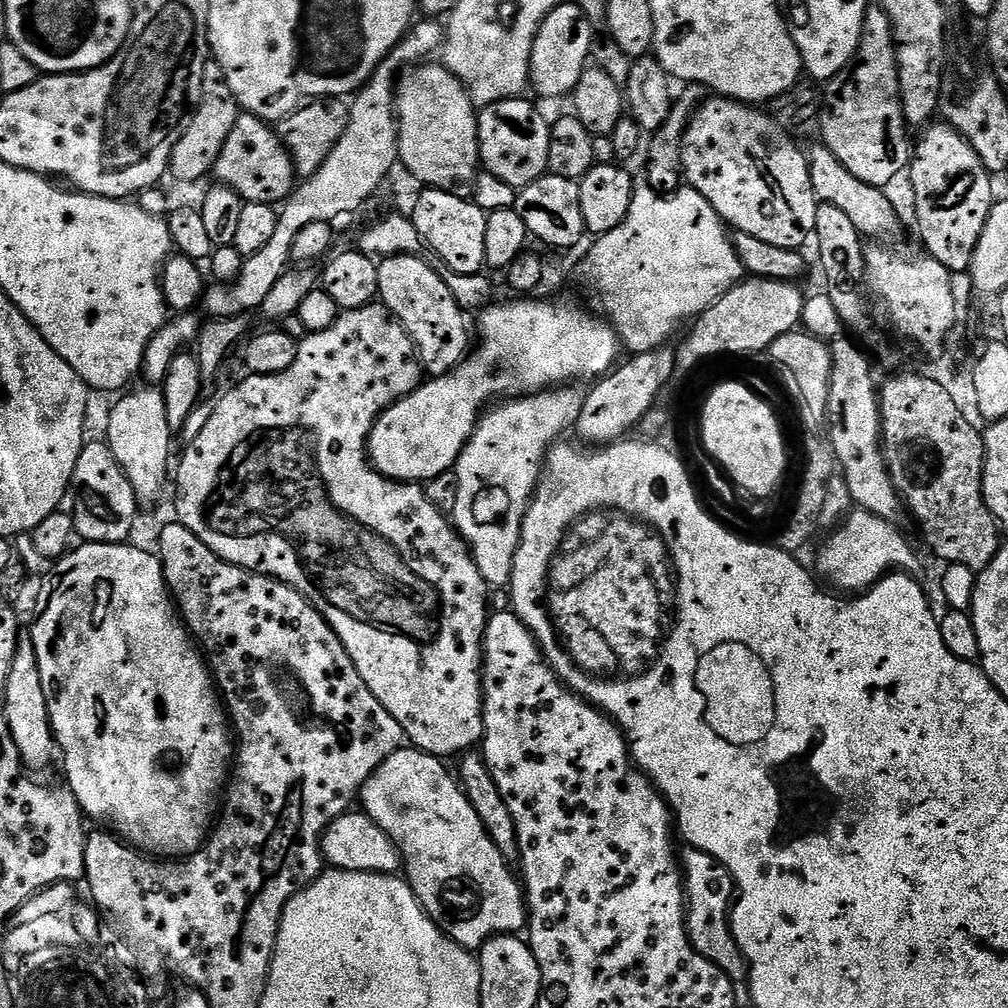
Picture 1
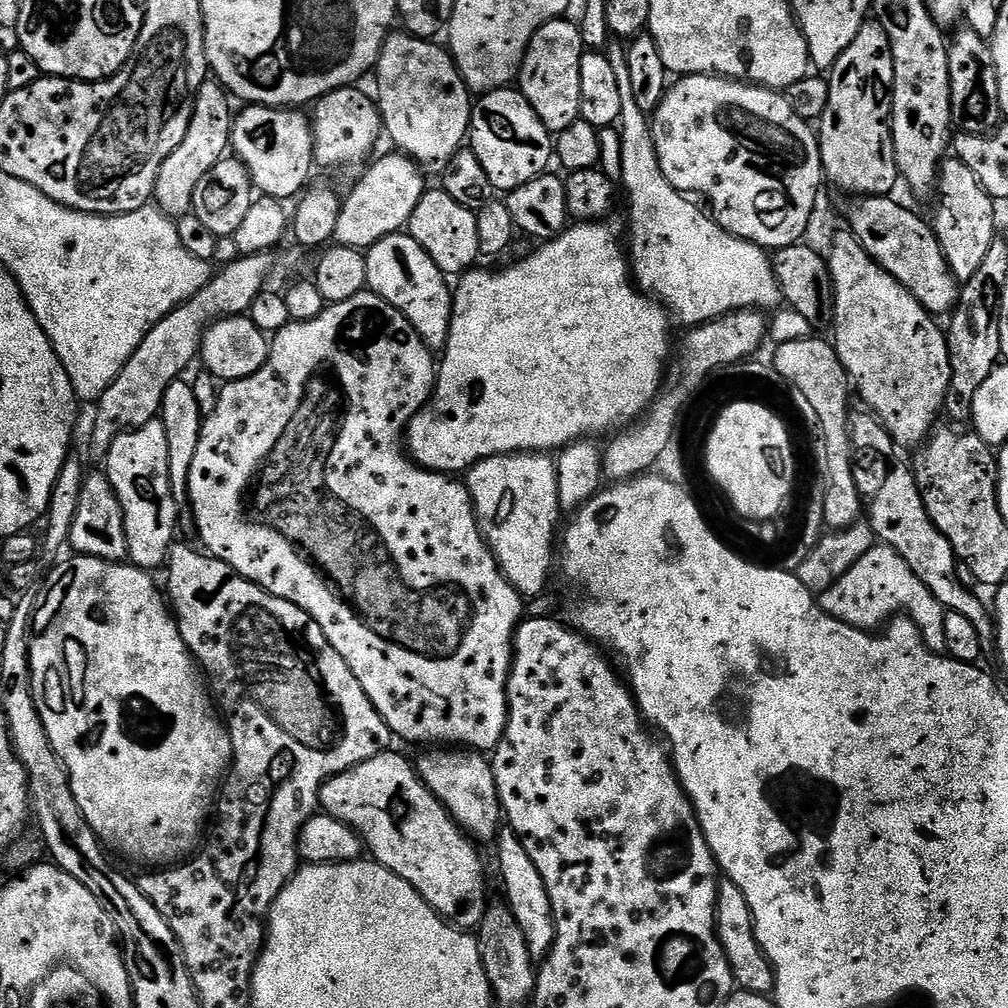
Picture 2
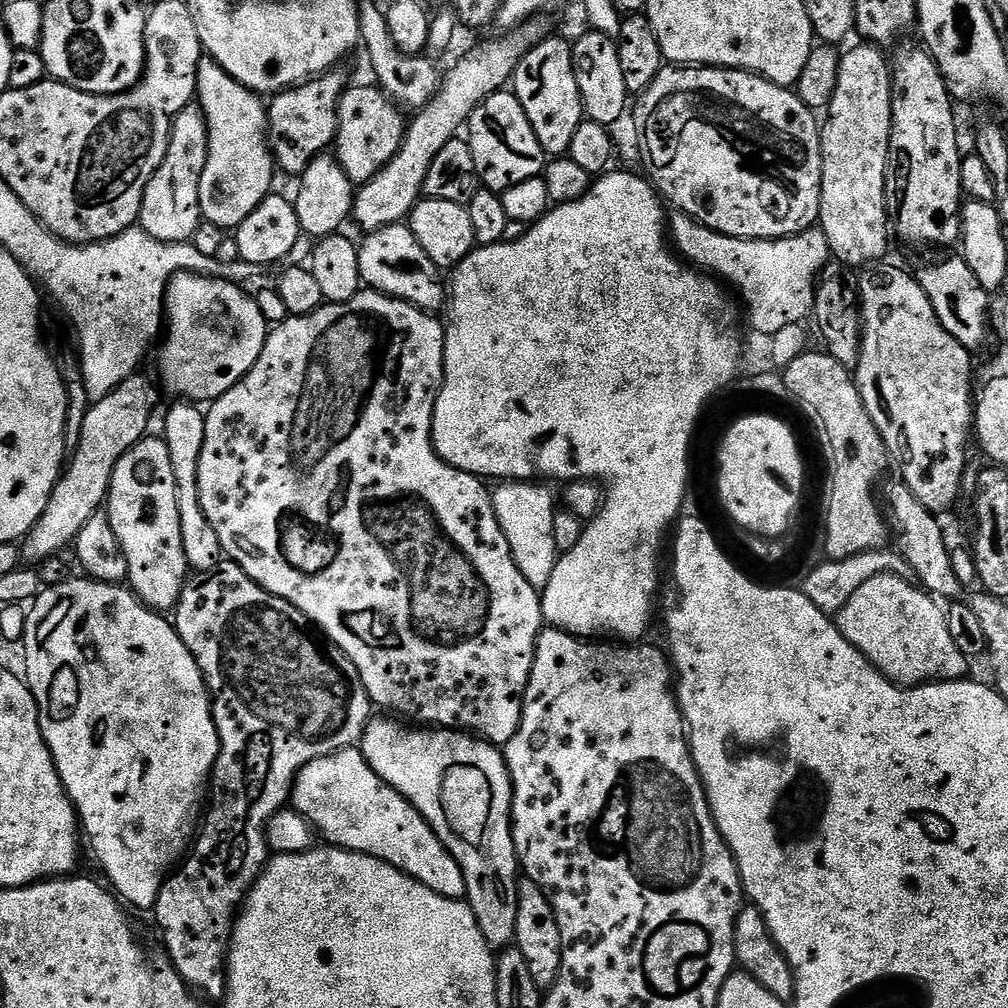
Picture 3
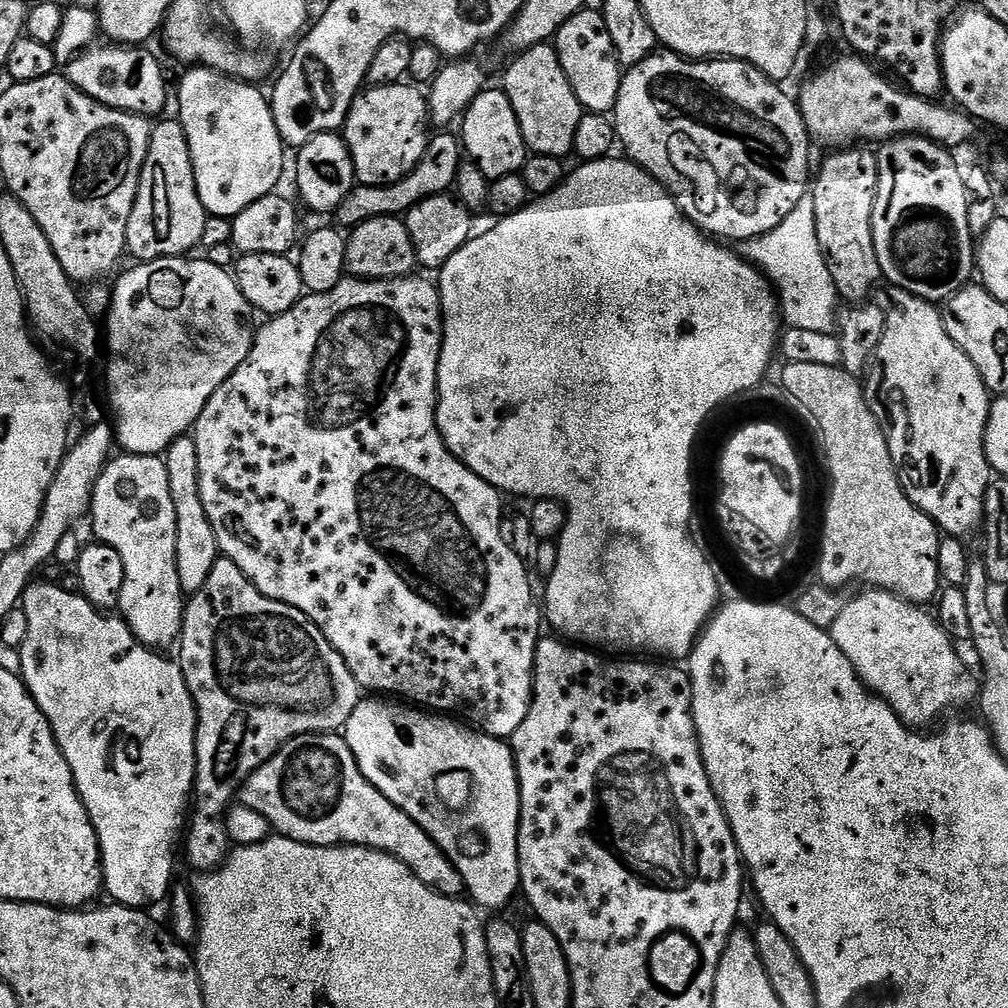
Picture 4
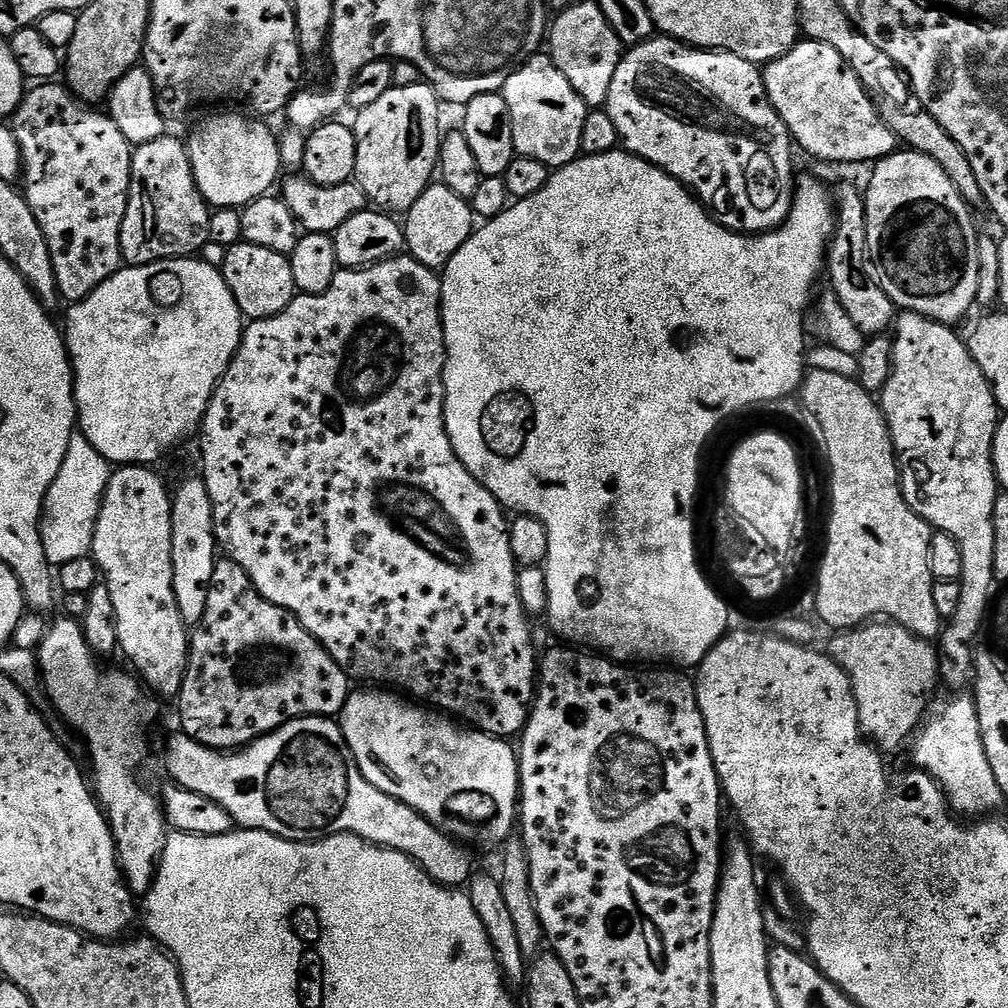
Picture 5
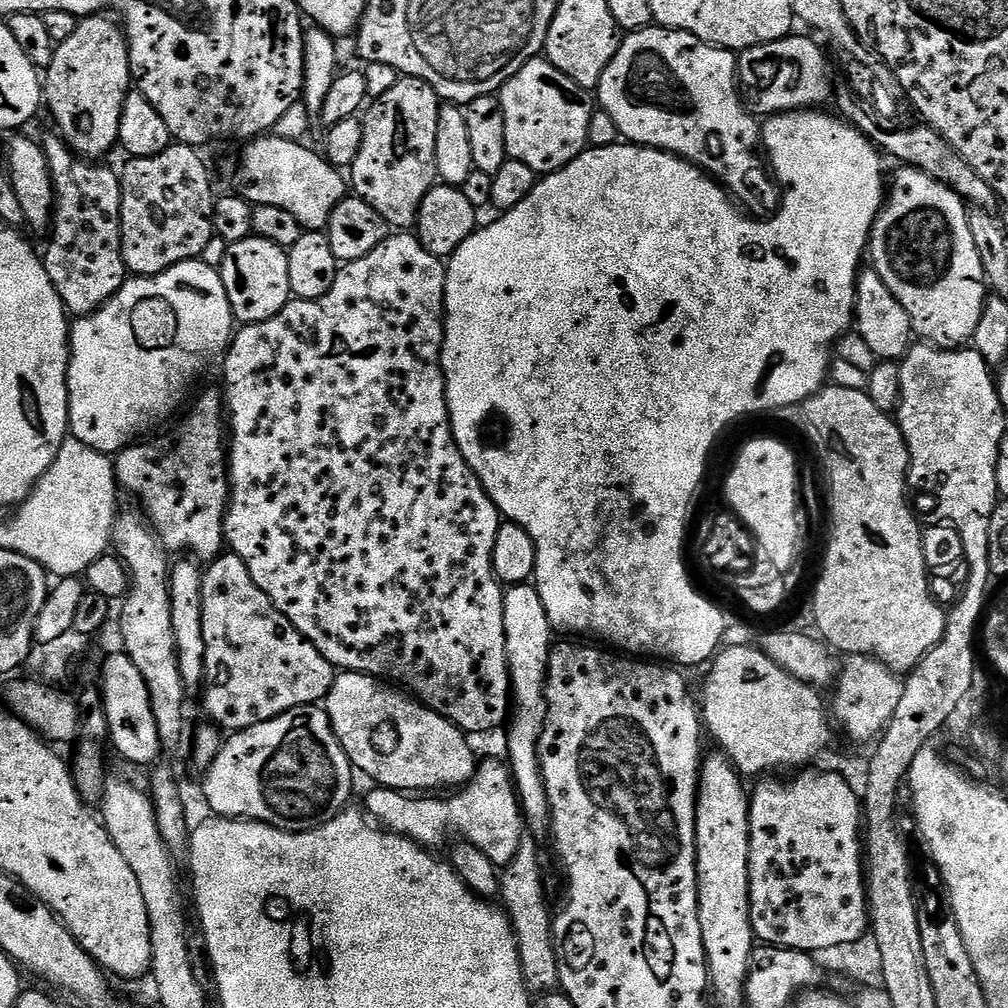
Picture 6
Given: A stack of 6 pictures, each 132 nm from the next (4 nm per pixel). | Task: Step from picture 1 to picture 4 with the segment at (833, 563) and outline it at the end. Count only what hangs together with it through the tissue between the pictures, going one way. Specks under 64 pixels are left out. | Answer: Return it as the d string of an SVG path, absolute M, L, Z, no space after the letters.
M861 592L864 592L861 596L852 596L838 618L834 619L830 629L832 637L838 650L842 650L846 658L850 658L864 687L889 704L909 729L927 729L927 724L934 723L943 712L958 707L963 700L972 702L977 699L977 677L972 677L971 670L956 653L957 645L942 630L940 621L931 611L925 610L919 604L911 604L908 600L895 596L893 592Z

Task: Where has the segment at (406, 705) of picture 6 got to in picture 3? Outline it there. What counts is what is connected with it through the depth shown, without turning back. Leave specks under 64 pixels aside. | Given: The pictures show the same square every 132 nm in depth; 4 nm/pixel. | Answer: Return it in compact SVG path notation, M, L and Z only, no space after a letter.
M369 719L364 732L358 741L358 747L366 762L382 778L384 783L388 784L395 792L402 794L422 814L422 818L434 830L434 834L442 842L442 846L458 862L462 870L462 878L466 882L464 896L466 902L474 910L474 918L478 922L478 930L482 930L482 938L494 950L503 950L515 941L516 938L516 919L518 918L518 861L516 859L516 847L512 837L512 780L508 777L508 764L504 761L503 751L497 745L488 743L487 740L475 735L469 734L463 730L453 730L451 728L438 728L435 726L409 726L407 723L396 720L376 720Z

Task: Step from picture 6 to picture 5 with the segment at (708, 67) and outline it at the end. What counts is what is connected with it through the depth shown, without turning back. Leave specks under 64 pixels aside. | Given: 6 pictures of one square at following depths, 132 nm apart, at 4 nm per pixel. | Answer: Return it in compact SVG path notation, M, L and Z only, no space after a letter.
M657 35L651 40L644 40L641 44L633 44L620 57L618 70L614 70L614 82L610 82L610 94L606 111L610 118L614 118L614 126L618 126L620 144L633 156L640 156L650 162L655 168L661 168L666 174L673 176L679 184L683 184L722 227L731 232L741 234L759 234L770 232L783 224L788 213L792 210L794 195L794 179L792 180L792 148L794 141L788 133L786 122L774 110L768 100L764 85L763 71L746 58L738 58L733 52L721 52L707 48L693 48L691 44L683 44L681 40L673 40L671 36Z

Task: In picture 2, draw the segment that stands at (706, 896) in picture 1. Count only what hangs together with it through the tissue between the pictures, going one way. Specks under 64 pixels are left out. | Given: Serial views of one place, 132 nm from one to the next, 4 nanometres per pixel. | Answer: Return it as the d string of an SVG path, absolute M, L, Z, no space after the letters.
M727 878L721 879L716 889L716 936L728 959L735 987L741 992L768 996L776 987L772 964L766 958L756 937L746 894L742 894L736 883Z

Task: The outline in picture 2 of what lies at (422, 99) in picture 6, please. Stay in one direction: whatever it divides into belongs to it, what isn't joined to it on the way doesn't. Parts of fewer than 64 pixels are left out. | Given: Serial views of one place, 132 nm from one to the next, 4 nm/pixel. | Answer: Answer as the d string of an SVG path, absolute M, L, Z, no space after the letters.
M356 86L339 88L315 101L311 109L313 112L310 112L310 123L312 126L312 159L317 169L344 168L347 164L360 164L375 150L380 136L382 140L382 121L377 101L369 93L368 97L366 93L359 92L358 89L359 87Z

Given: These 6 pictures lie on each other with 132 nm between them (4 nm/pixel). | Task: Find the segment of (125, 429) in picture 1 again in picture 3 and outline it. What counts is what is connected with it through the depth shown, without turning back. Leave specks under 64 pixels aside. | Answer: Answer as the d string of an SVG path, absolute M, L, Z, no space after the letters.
M145 438L140 440L120 459L118 466L114 466L106 511L110 526L114 526L114 534L118 538L122 554L126 558L127 583L132 591L152 611L161 614L171 613L175 609L177 601L180 600L180 591L185 586L190 569L186 562L186 554L182 550L182 522L178 514L174 466L170 466L170 450L164 439Z

